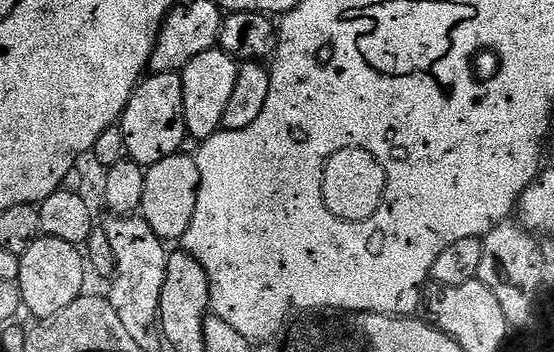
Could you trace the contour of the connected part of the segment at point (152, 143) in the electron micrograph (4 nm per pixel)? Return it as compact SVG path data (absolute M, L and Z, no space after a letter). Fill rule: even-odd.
M153 72L145 75L132 92L130 102L118 121L124 135L127 159L151 166L181 151L188 127L184 121L184 78L180 72Z

